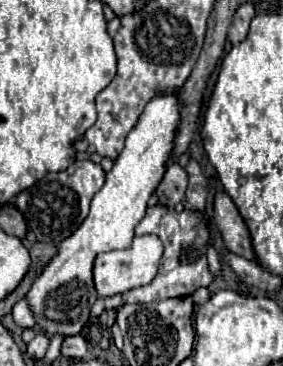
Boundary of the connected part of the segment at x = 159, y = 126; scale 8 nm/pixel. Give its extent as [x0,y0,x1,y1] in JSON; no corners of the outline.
[26,90,182,336]

